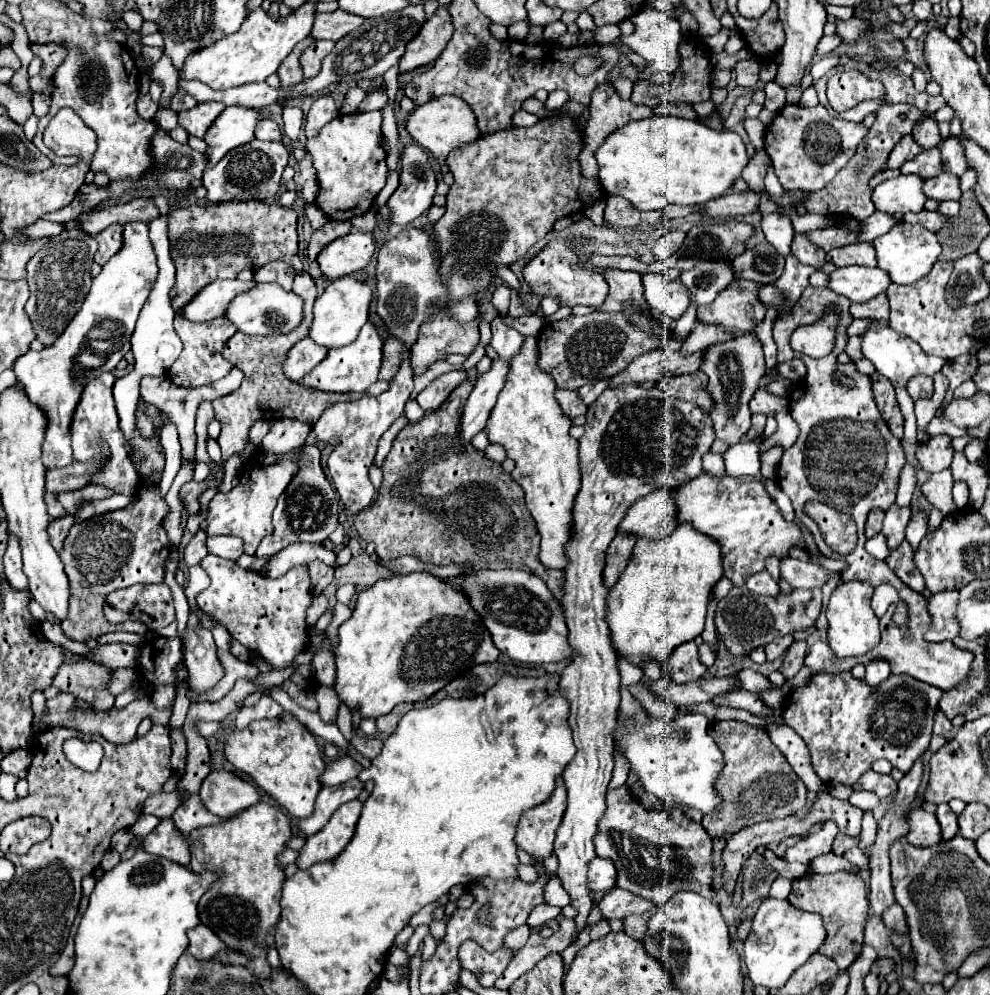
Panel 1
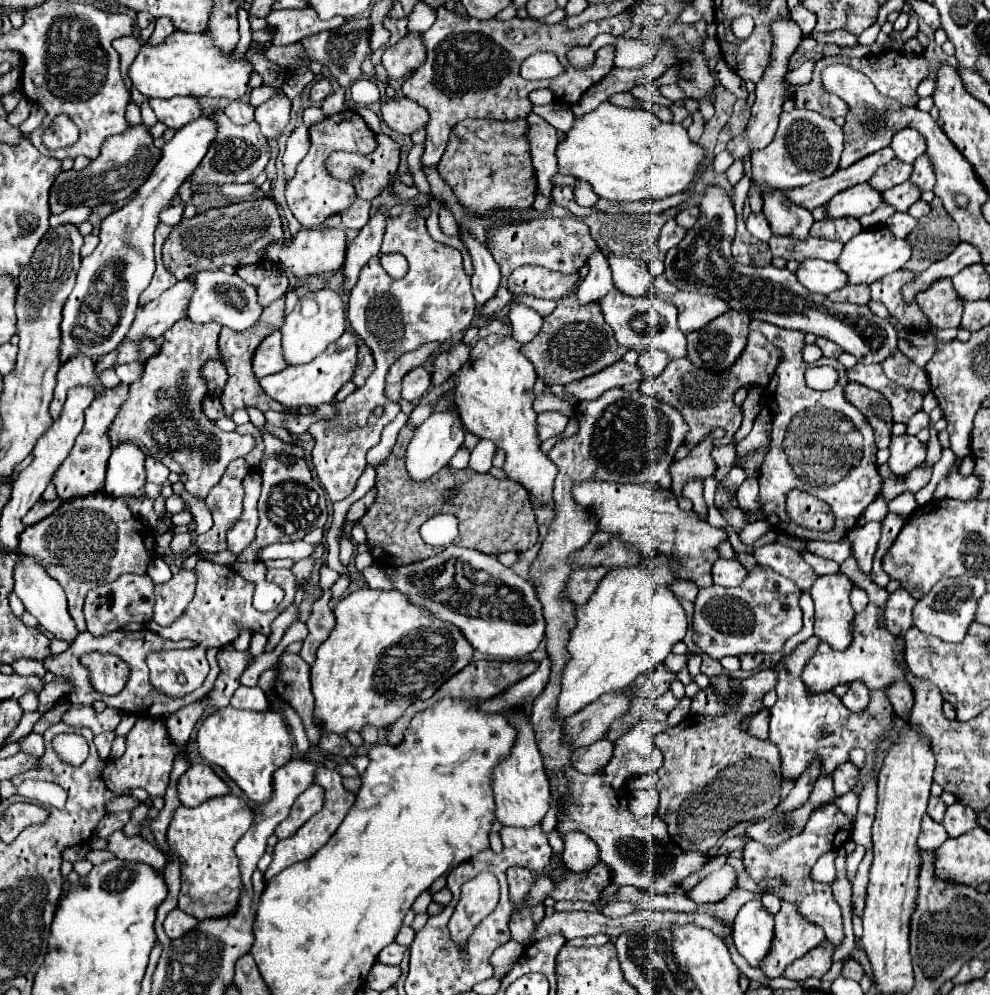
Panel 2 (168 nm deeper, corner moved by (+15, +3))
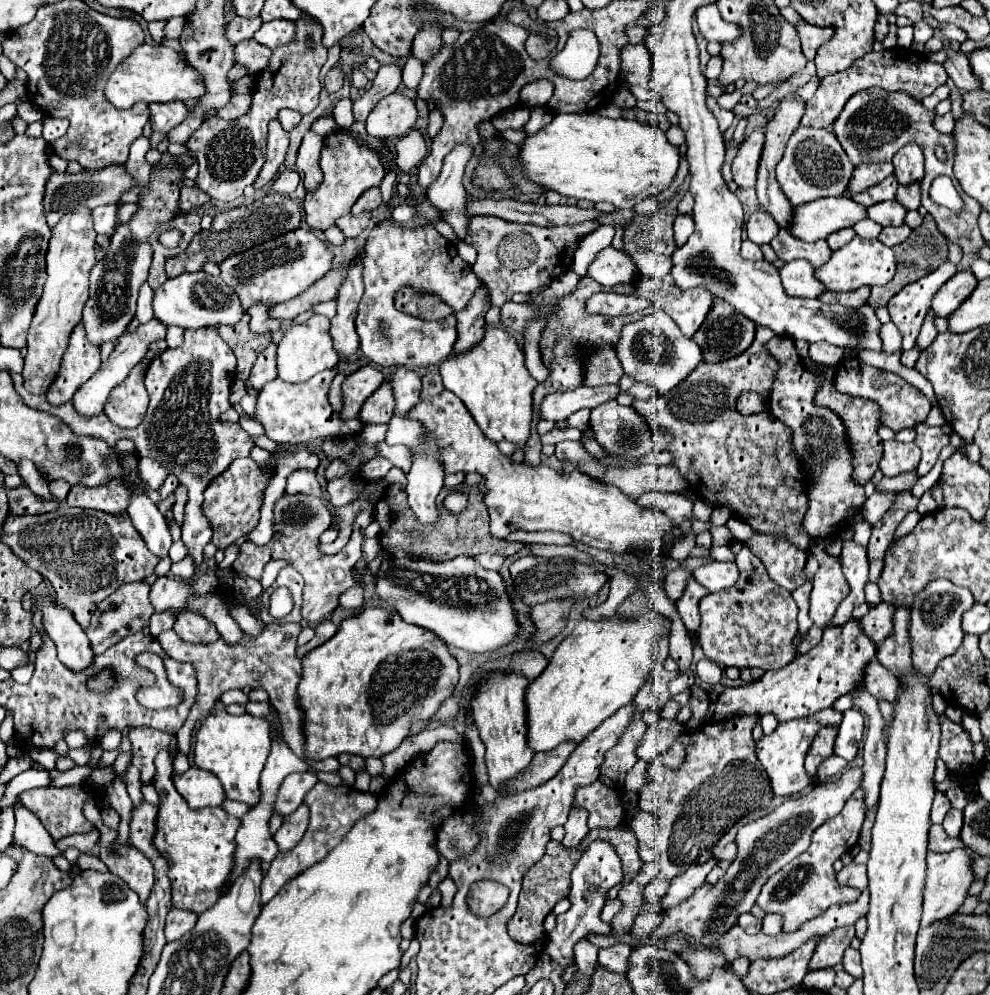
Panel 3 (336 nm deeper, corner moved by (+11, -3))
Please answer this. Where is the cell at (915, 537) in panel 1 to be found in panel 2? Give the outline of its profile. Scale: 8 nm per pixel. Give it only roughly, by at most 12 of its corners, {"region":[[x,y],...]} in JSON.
{"region":[[903,492],[889,504],[891,512],[911,516],[917,504],[911,492]]}

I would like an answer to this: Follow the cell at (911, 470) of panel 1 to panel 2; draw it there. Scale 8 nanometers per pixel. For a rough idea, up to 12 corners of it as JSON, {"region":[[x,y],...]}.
{"region":[[883,498],[871,502],[859,518],[859,526],[865,522],[879,522],[887,514]]}

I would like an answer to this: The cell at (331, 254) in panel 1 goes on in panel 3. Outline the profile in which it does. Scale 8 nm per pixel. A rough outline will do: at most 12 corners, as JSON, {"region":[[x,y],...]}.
{"region":[[291,230],[219,264],[245,310],[305,292],[329,244]]}

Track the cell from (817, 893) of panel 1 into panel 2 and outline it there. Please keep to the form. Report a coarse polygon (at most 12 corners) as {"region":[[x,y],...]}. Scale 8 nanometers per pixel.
{"region":[[781,902],[771,950],[759,968],[767,978],[783,976],[791,962],[823,940],[819,926]]}

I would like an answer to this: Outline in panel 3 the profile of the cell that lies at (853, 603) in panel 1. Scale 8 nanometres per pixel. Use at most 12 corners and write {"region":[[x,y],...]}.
{"region":[[811,539],[819,560],[809,616],[815,626],[831,624],[849,594],[839,560]]}

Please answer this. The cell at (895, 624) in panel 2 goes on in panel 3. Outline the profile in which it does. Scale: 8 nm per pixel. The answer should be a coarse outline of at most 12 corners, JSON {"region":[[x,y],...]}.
{"region":[[881,602],[861,618],[873,642],[893,632],[893,608]]}

